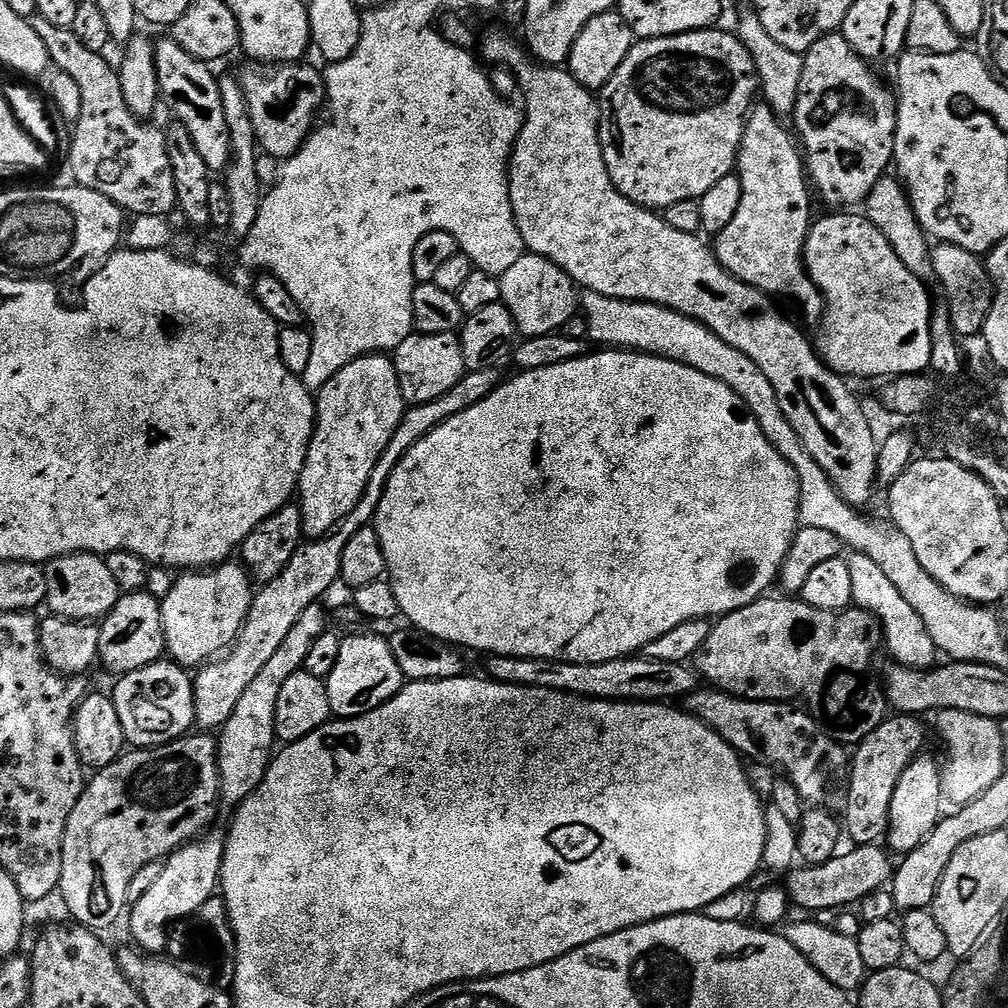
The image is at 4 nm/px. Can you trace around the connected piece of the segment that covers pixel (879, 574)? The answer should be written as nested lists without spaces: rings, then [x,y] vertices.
[[[852,552],[847,557],[850,566],[850,579],[854,594],[852,603],[855,607],[864,608],[880,622],[882,629],[882,640],[888,644],[888,652],[893,656],[895,663],[902,668],[919,668],[927,670],[937,667],[938,651],[933,638],[924,629],[922,618],[914,612],[906,598],[898,594],[894,582],[886,578],[886,573],[874,562],[874,558],[868,558],[861,552]]]

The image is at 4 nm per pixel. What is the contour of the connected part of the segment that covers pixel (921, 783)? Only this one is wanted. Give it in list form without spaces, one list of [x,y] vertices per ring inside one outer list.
[[[921,754],[912,760],[910,766],[906,766],[902,778],[898,778],[898,786],[894,786],[894,798],[890,798],[886,837],[887,847],[893,853],[913,852],[928,837],[930,830],[934,830],[934,826],[942,819],[940,804],[945,803],[942,768],[941,765],[936,765],[934,757],[928,755]]]

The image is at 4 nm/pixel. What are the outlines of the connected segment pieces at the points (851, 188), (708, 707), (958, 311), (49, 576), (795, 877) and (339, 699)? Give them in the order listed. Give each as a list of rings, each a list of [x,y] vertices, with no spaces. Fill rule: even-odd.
[[[842,34],[822,37],[802,56],[800,85],[794,99],[796,105],[794,132],[802,145],[802,156],[806,161],[806,172],[811,183],[815,187],[817,184],[824,191],[825,198],[832,204],[863,205],[870,190],[874,190],[874,186],[894,164],[898,100],[893,89],[891,92],[872,73],[872,68],[873,65],[861,58]]]
[[[701,686],[686,697],[686,708],[693,716],[706,722],[730,747],[735,748],[741,757],[753,756],[754,759],[761,760],[764,764],[773,764],[774,767],[781,768],[784,771],[781,773],[794,785],[805,802],[820,802],[820,799],[828,792],[828,783],[843,768],[845,771],[850,760],[849,753],[844,753],[847,752],[845,745],[837,744],[835,739],[816,723],[811,714],[804,710],[799,712],[796,709],[799,707],[788,702],[744,700],[740,696],[732,696],[718,688]]]
[[[940,242],[932,248],[932,276],[940,279],[940,284],[948,295],[946,297],[948,313],[957,337],[979,337],[986,326],[986,318],[992,309],[994,295],[985,261],[970,250],[962,250],[962,246]]]
[[[75,552],[49,560],[43,569],[48,587],[46,608],[51,615],[61,616],[64,620],[100,622],[120,601],[120,587],[118,582],[114,582],[103,556],[95,556],[92,552]]]
[[[862,844],[851,850],[853,852],[841,851],[824,864],[809,864],[789,871],[786,891],[791,903],[795,907],[797,904],[800,908],[809,908],[812,912],[824,912],[827,908],[844,910],[856,906],[852,904],[866,899],[871,892],[878,891],[883,884],[885,887],[891,881],[894,860],[891,860],[893,857],[880,844]]]
[[[347,636],[342,639],[338,663],[326,681],[332,716],[349,720],[373,712],[400,693],[406,681],[389,641],[380,636]]]

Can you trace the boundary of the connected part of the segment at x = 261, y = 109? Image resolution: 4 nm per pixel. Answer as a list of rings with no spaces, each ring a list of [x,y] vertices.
[[[308,62],[282,64],[269,70],[264,66],[248,66],[242,75],[246,102],[250,106],[250,122],[254,122],[256,143],[277,162],[290,159],[307,140],[317,123],[316,115],[326,104],[325,73],[311,68]]]

